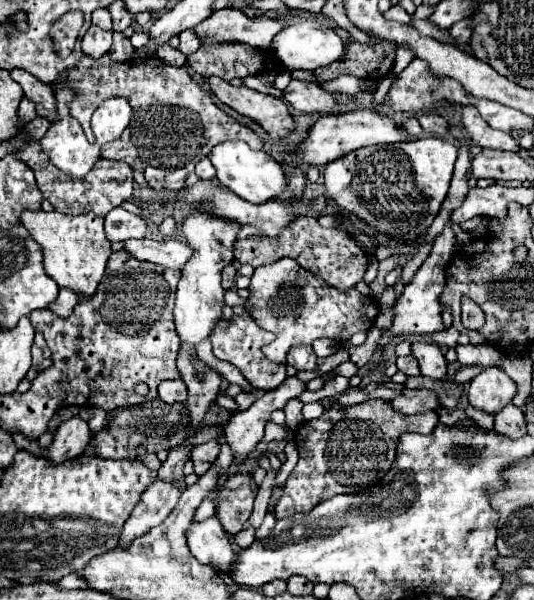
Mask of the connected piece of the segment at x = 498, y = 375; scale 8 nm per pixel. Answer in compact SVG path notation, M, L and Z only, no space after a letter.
M500 366L484 368L472 378L468 388L470 404L490 414L502 410L514 398L514 394L516 382Z

